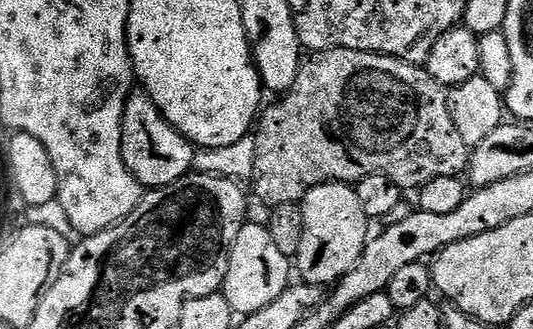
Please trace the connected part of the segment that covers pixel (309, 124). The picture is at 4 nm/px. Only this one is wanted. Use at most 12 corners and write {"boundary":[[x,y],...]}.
{"boundary":[[352,48],[261,111],[254,194],[470,165],[447,87]]}

